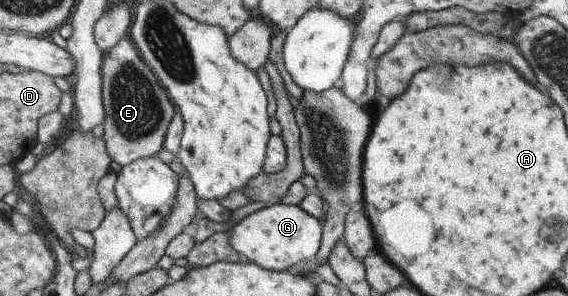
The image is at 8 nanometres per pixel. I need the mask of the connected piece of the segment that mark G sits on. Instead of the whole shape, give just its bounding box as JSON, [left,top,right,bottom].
[228,205,323,271]

